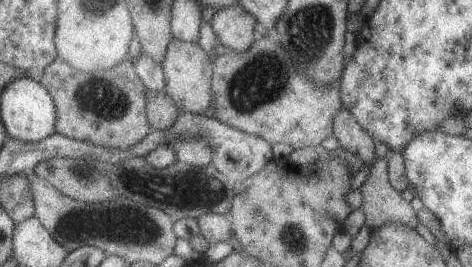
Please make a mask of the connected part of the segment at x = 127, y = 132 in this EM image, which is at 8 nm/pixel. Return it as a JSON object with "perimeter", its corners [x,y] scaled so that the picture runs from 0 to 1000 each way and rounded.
{"perimeter":[[[121,221],[95,258],[85,303],[114,360],[119,476],[131,506],[210,547],[269,558],[322,491],[311,427],[318,341],[275,221],[237,258],[199,273],[161,262],[144,232]]]}

